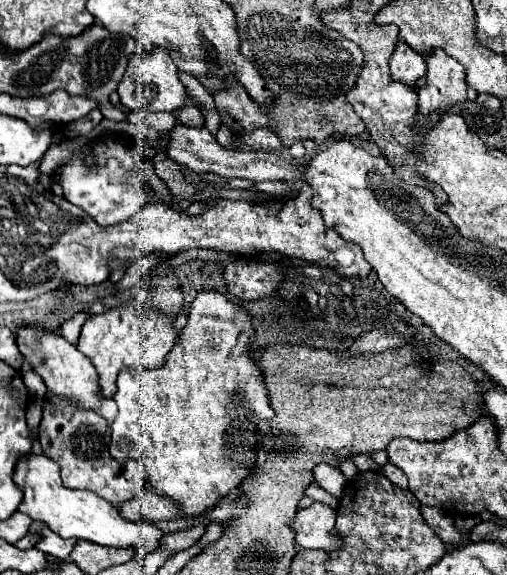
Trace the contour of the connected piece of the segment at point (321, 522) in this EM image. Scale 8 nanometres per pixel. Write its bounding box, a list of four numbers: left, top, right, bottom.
[287,502,341,552]

